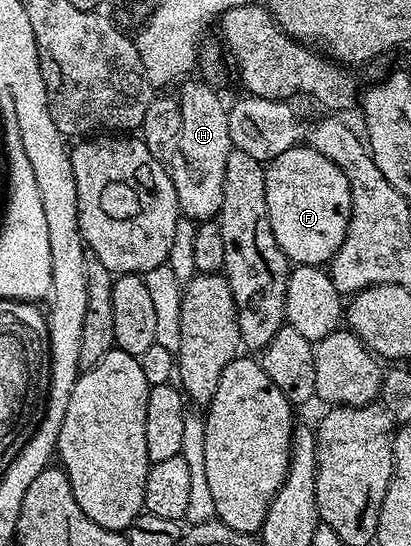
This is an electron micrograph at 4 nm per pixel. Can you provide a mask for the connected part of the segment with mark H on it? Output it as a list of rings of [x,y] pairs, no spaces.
[[[199,78],[190,80],[177,92],[181,110],[179,151],[169,171],[173,186],[177,190],[180,213],[192,222],[202,222],[218,217],[225,190],[225,162],[229,162],[232,147],[229,138],[228,105],[223,104],[222,98],[211,89],[214,87],[210,83]]]

